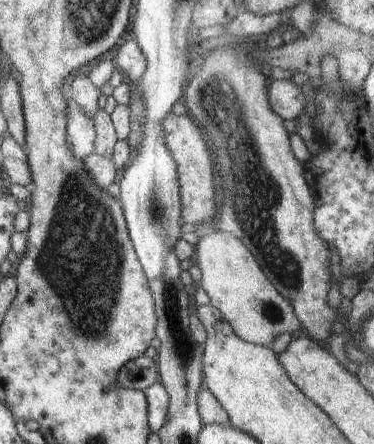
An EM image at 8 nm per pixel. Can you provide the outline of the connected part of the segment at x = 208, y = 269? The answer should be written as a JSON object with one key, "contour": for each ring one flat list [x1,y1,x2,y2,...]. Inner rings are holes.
{"contour":[[209,231,194,245,197,267,201,270,200,286,207,293,210,304,246,342,271,345,282,333,303,328,291,304,271,285,251,252,231,233]]}

